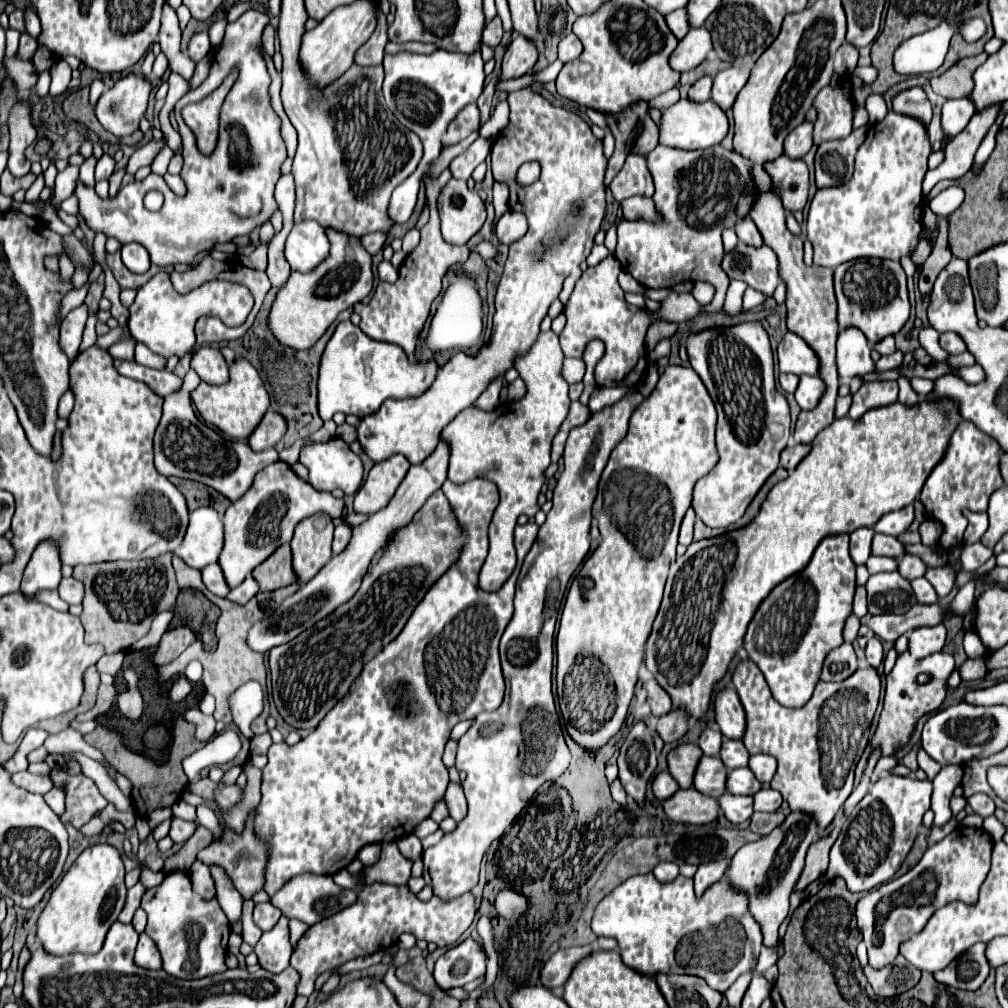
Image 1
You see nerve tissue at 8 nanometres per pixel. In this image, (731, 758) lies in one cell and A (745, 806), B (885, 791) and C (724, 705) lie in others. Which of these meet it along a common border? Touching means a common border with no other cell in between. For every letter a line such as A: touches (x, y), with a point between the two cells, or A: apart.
A: apart
B: apart
C: touches (731, 738)

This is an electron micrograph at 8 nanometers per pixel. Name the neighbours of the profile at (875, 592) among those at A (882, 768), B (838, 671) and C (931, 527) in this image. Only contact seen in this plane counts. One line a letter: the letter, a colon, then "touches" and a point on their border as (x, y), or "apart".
A: apart
B: apart
C: apart

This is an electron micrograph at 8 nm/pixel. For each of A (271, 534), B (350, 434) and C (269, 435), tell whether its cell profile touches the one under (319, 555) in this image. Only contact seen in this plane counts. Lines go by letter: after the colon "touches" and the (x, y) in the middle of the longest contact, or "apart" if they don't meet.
A: touches (308, 517)
B: apart
C: apart

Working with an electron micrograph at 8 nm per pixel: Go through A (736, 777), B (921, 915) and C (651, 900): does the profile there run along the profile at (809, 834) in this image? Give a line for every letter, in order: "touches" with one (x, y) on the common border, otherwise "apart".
A: apart
B: apart
C: touches (748, 907)

